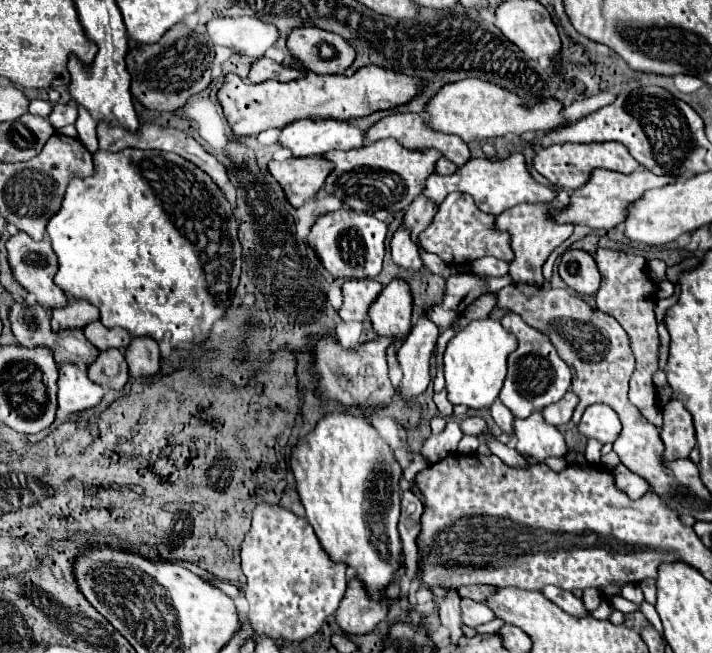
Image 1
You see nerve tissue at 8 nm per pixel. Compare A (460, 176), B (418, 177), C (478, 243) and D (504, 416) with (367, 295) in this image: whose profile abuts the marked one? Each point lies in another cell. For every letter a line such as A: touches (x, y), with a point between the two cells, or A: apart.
A: apart
B: apart
C: apart
D: apart

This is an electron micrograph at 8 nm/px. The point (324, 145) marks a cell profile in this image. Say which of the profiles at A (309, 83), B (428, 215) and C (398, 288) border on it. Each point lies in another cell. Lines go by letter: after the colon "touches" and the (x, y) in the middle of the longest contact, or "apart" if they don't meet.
A: touches (316, 118)
B: apart
C: apart

